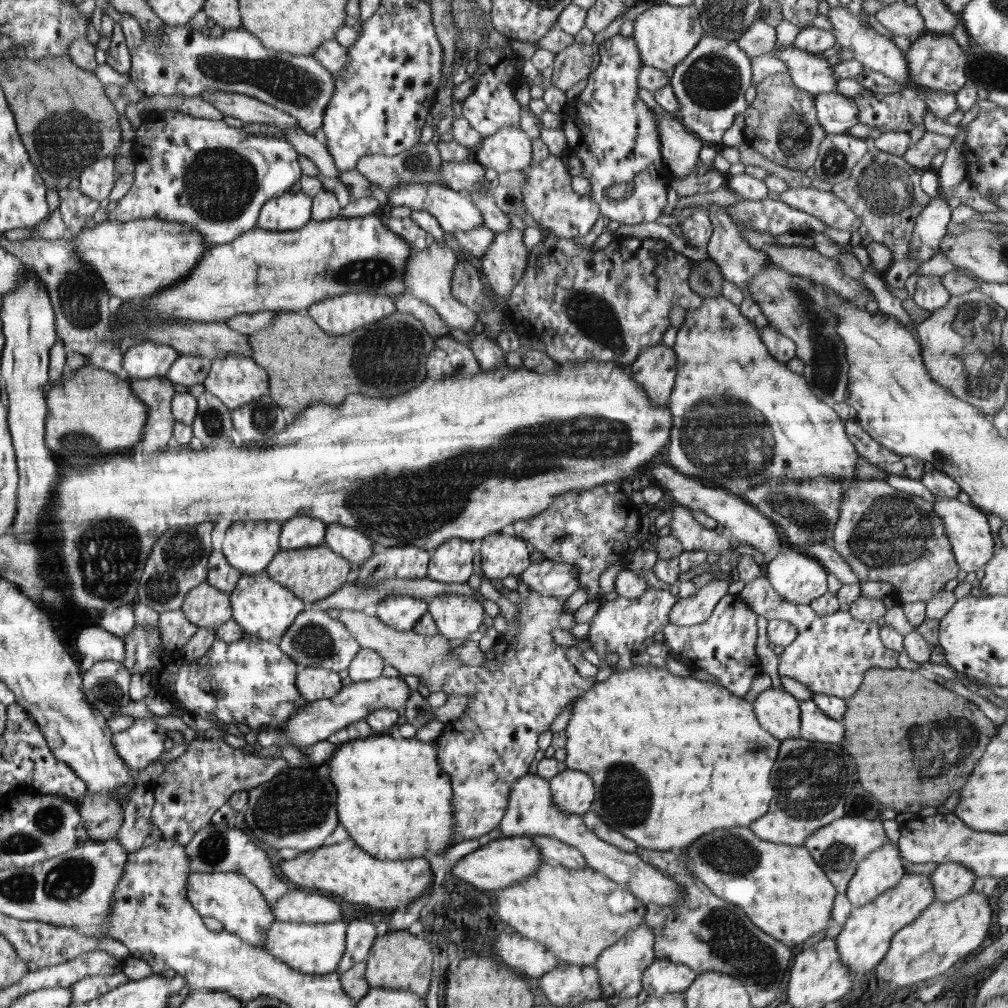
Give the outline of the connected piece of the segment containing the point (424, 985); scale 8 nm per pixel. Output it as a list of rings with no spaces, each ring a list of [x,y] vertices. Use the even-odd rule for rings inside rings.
[[[409,930],[387,931],[383,936],[376,937],[370,947],[365,977],[371,987],[402,989],[424,999],[430,988],[434,960],[436,954],[425,935],[413,935]]]

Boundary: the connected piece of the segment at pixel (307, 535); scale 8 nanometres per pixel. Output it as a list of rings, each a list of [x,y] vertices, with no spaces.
[[[308,516],[287,520],[281,525],[281,551],[314,547],[325,542],[327,524]]]

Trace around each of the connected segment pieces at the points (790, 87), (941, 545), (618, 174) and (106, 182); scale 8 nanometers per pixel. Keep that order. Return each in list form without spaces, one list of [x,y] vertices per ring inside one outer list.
[[[775,73],[757,85],[757,97],[743,113],[742,138],[762,156],[792,170],[812,168],[819,146],[827,135],[817,119],[815,96],[791,82],[787,73]]]
[[[862,480],[857,485],[849,488],[841,495],[841,501],[839,502],[839,517],[836,521],[833,536],[834,539],[834,549],[839,552],[839,555],[844,558],[844,560],[850,565],[852,572],[856,574],[859,581],[862,582],[890,582],[893,584],[893,591],[890,591],[885,596],[890,596],[890,598],[895,598],[897,602],[902,602],[901,604],[906,604],[908,602],[927,602],[931,598],[934,598],[936,594],[943,590],[944,585],[951,580],[957,578],[960,568],[958,563],[955,561],[954,553],[952,552],[951,542],[945,535],[945,528],[943,527],[942,519],[934,512],[933,503],[930,501],[925,501],[919,496],[914,496],[908,494],[907,492],[898,490],[892,485],[888,484],[886,480]]]
[[[617,34],[598,44],[601,56],[596,69],[589,74],[584,92],[580,94],[574,112],[564,116],[562,124],[568,152],[576,154],[583,164],[582,176],[592,185],[590,196],[599,204],[603,216],[623,224],[654,222],[667,204],[666,194],[671,175],[666,170],[660,152],[659,132],[654,111],[638,97],[638,69],[644,65],[633,37]]]
[[[106,157],[86,167],[79,176],[82,194],[95,201],[108,197],[114,188],[114,158]]]

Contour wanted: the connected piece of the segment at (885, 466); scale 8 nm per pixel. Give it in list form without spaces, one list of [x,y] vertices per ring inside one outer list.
[[[856,416],[845,421],[845,432],[857,452],[886,473],[909,479],[921,479],[924,472],[924,460],[912,456],[902,456],[877,444],[860,425]]]

